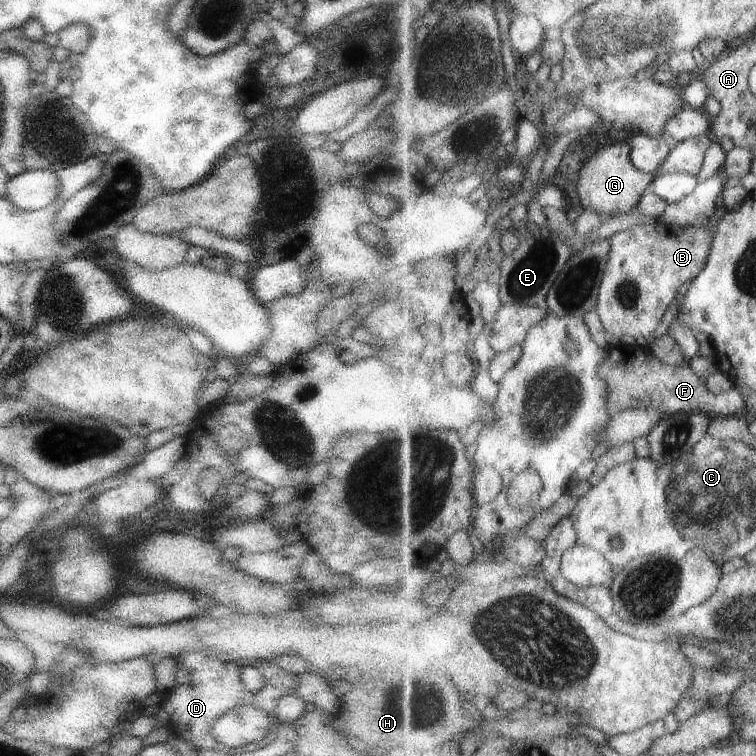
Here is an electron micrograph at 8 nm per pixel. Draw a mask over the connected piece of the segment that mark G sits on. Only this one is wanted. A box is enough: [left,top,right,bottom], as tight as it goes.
[573,140,657,219]

